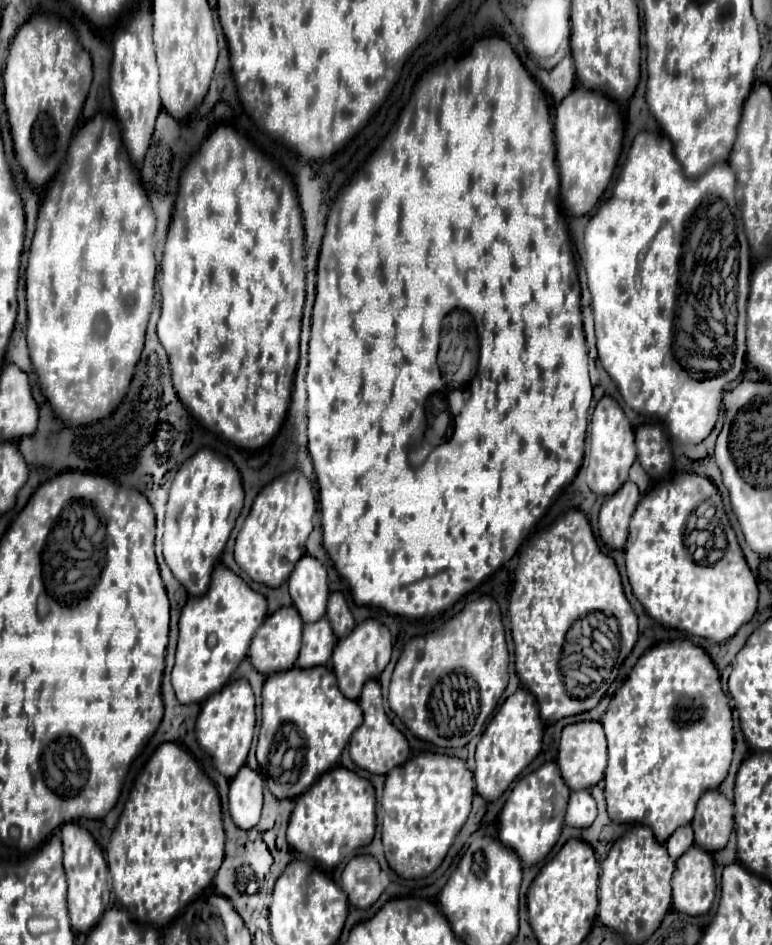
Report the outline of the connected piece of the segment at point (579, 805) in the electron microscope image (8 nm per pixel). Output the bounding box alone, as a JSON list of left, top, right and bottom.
[566,790,596,828]

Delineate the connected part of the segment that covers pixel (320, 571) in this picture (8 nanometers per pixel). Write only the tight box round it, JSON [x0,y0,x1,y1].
[288,554,328,622]

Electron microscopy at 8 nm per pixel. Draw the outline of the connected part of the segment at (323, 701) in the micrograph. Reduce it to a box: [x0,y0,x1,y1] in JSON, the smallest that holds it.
[256,666,362,798]

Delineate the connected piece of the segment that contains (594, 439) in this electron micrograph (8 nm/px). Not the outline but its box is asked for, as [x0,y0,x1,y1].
[586,396,634,494]

